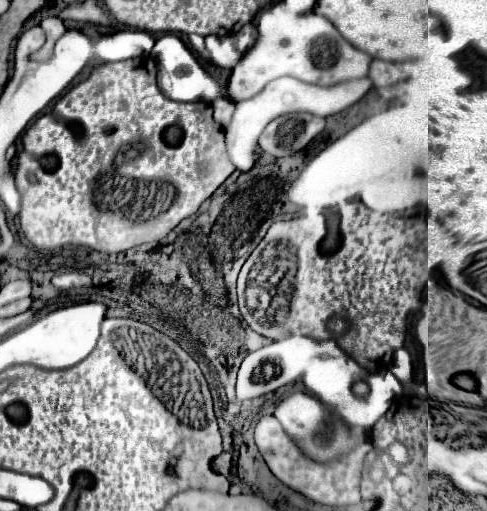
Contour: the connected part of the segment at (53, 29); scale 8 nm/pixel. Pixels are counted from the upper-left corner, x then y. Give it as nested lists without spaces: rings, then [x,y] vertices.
[[[46,17],[42,20],[42,22],[40,22],[40,26],[45,31],[47,40],[45,45],[38,53],[38,57],[41,57],[41,59],[35,59],[35,53],[30,56],[31,60],[36,61],[48,60],[44,57],[48,57],[52,53],[56,40],[58,40],[58,38],[62,36],[62,32],[66,30],[63,21],[58,17]]]

